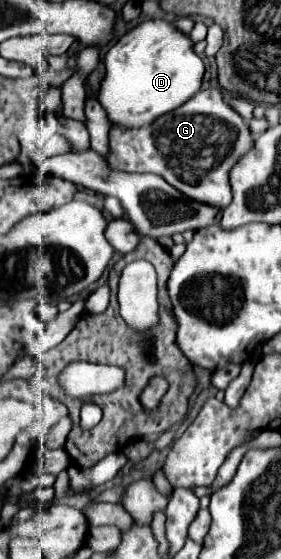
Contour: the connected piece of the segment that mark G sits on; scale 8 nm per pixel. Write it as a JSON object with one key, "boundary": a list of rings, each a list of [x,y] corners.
{"boundary":[[[207,88],[207,90],[199,90],[181,108],[175,108],[173,112],[159,116],[153,124],[141,128],[125,128],[113,124],[109,130],[109,154],[105,154],[103,158],[107,160],[109,168],[117,172],[159,174],[165,182],[169,182],[173,188],[177,188],[191,200],[223,210],[231,202],[229,170],[251,146],[253,146],[253,136],[249,126],[243,122],[243,118],[237,112],[233,112],[233,108],[221,98],[221,92],[217,88]]]}

